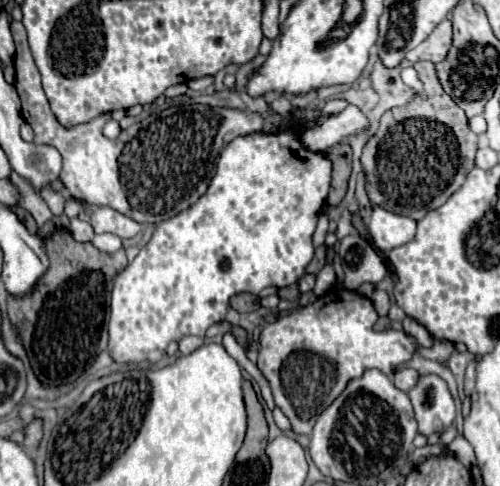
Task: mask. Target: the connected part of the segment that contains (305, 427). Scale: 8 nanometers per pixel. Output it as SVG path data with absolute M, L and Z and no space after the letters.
M334 291L332 295L318 297L316 303L306 305L298 313L290 313L276 323L268 323L260 331L260 351L258 351L258 369L264 373L272 387L272 395L282 413L290 419L294 433L310 435L318 415L344 391L346 383L352 377L362 375L366 369L380 369L386 375L392 375L400 363L406 363L418 349L418 343L404 331L394 333L392 329L376 333L373 326L378 314L370 299L362 297L356 291Z

